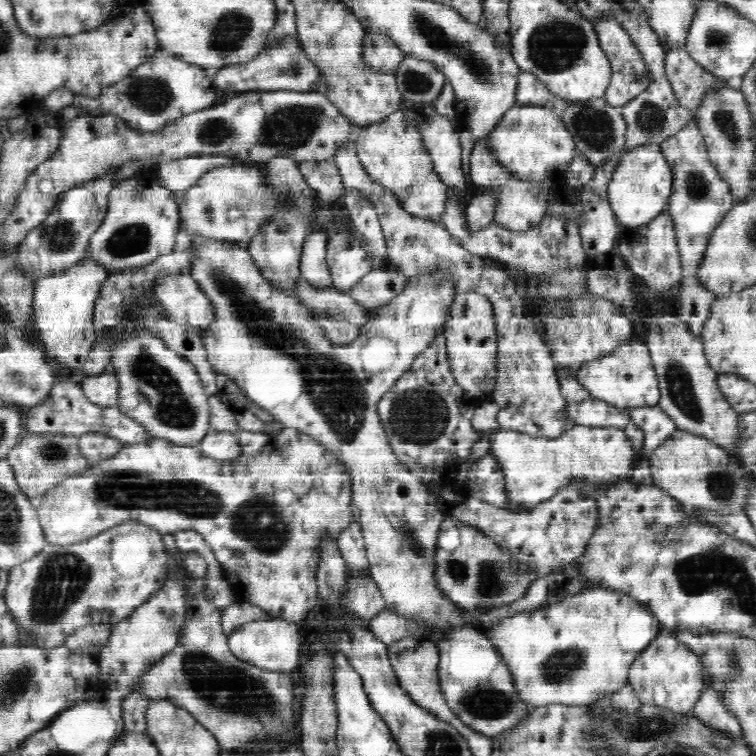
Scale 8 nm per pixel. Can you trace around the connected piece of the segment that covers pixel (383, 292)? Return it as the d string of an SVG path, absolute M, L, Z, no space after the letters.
M375 267L360 280L349 292L364 309L370 312L379 307L387 306L396 298L408 282L407 276L401 270L394 268Z

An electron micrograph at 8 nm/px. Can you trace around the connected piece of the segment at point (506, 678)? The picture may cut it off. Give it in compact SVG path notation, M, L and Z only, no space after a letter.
M470 625L462 626L435 645L439 648L439 680L447 704L461 720L471 725L472 729L488 737L503 735L518 729L528 714L534 710L532 705L526 705L522 697L515 693L511 672L497 652L496 644L486 634Z

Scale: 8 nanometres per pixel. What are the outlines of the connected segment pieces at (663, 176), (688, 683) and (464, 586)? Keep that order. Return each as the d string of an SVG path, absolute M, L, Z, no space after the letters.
M659 145L633 148L620 159L607 184L607 197L616 220L628 230L648 224L663 210L668 209L674 186L674 171Z
M662 628L660 634L635 658L629 670L628 684L643 704L686 713L693 710L705 688L704 669L698 653L683 644L675 631Z
M446 515L437 538L435 579L438 587L462 609L492 610L510 606L527 594L540 575L528 563L514 557L494 537L480 528L462 526L452 515Z

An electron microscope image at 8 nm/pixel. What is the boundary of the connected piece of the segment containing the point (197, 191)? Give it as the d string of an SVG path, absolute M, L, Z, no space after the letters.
M240 164L224 165L204 173L196 184L185 191L185 200L179 206L180 228L189 234L190 239L222 239L230 243L244 245L252 239L257 228L268 217L275 213L277 204L287 205L287 200L281 200L281 196L273 194L269 188L265 188L260 171L255 166L240 166Z

